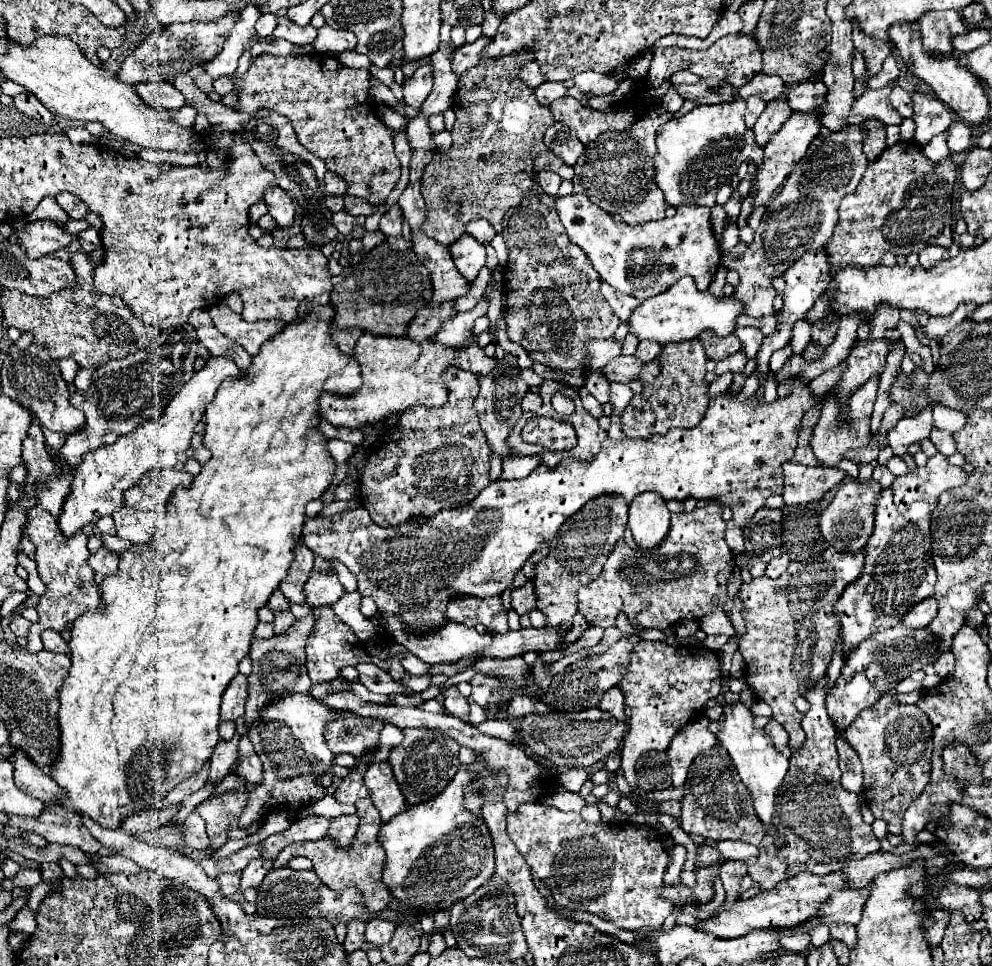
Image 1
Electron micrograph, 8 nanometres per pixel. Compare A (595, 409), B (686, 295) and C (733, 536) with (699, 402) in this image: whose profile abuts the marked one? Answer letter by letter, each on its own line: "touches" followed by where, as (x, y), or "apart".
A: apart
B: touches (680, 340)
C: apart

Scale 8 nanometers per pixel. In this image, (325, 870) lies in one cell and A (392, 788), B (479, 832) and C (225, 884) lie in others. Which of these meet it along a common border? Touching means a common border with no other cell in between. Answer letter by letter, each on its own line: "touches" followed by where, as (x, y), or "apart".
A: touches (376, 808)
B: touches (384, 862)
C: apart

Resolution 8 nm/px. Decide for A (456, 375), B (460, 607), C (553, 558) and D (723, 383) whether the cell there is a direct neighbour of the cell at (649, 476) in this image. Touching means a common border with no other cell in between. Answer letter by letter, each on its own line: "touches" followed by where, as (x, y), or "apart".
A: touches (419, 517)
B: touches (466, 595)
C: touches (582, 507)
D: touches (719, 393)

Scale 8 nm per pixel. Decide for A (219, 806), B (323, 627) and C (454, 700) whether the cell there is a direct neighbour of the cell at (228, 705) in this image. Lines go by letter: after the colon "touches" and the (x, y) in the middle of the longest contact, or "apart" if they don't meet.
A: apart
B: apart
C: apart

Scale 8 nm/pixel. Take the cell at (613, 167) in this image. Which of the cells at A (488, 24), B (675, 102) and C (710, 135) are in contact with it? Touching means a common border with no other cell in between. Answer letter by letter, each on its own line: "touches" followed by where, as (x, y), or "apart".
A: apart
B: touches (672, 112)
C: touches (656, 150)

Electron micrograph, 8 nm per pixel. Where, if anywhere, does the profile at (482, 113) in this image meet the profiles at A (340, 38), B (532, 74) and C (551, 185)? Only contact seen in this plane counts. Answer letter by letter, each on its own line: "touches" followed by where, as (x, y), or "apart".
A: apart
B: touches (522, 81)
C: touches (537, 181)

